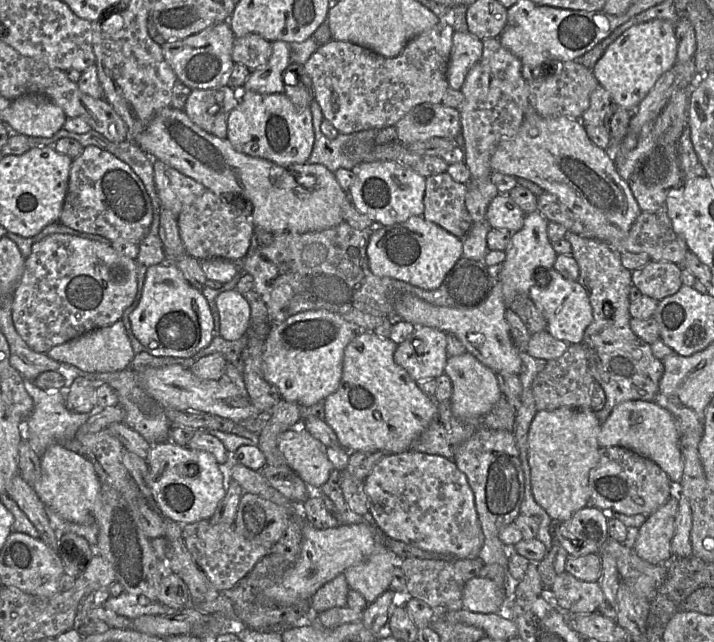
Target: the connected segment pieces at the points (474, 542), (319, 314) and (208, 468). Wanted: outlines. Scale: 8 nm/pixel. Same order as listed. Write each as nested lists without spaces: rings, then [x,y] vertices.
[[[413,450],[391,454],[374,466],[365,479],[364,489],[375,526],[385,537],[421,550],[453,555],[456,559],[478,558],[484,534],[475,507],[474,493],[466,475],[453,460]]]
[[[325,309],[299,312],[280,324],[273,324],[262,355],[264,376],[287,401],[312,406],[325,400],[338,388],[342,378],[345,348],[359,332],[362,330],[358,326]]]
[[[165,441],[151,444],[146,461],[148,484],[164,518],[182,525],[209,520],[226,495],[227,483],[212,453]]]

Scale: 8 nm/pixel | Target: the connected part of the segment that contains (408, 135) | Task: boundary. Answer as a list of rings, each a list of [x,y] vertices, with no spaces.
[[[442,103],[417,105],[404,115],[395,127],[397,141],[403,145],[432,138],[456,140],[462,134],[460,112]]]

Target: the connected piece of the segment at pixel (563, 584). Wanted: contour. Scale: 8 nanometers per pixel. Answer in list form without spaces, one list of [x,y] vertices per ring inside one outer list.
[[[566,570],[556,577],[550,591],[559,606],[570,614],[597,612],[602,601],[597,582],[579,580]]]

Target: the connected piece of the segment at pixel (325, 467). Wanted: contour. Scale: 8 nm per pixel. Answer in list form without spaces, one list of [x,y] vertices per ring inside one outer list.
[[[305,425],[290,429],[278,438],[278,447],[287,465],[309,485],[321,487],[334,469],[328,458],[327,447],[314,438]]]

